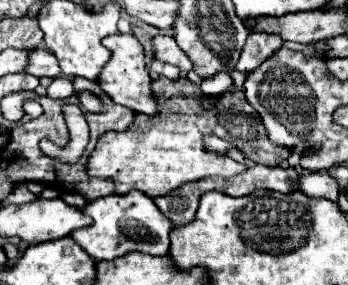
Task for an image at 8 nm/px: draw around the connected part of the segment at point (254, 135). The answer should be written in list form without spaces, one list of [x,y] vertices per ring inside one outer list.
[[[161,88],[165,94],[155,116],[141,116],[141,130],[129,128],[125,132],[105,132],[93,154],[89,156],[89,174],[99,178],[113,178],[117,182],[115,194],[125,194],[131,190],[139,190],[151,198],[165,196],[171,190],[209,176],[231,178],[243,174],[247,166],[231,160],[225,154],[205,150],[203,138],[207,134],[215,134],[231,144],[235,144],[241,154],[257,164],[279,166],[283,160],[291,156],[291,148],[277,146],[267,138],[267,130],[255,112],[255,108],[245,100],[243,92],[237,88],[229,88],[225,94],[217,98],[211,110],[201,106],[205,98],[197,88]]]

